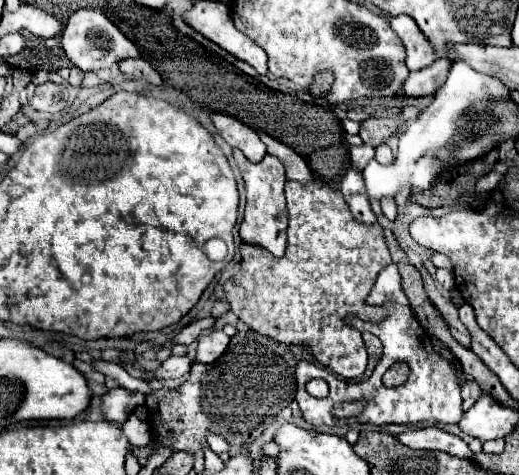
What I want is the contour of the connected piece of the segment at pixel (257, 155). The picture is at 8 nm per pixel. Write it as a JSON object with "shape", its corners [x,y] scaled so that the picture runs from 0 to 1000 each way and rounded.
{"shape":[[[410,236],[407,253],[410,253],[414,269],[418,269],[418,282],[441,307],[461,312],[484,341],[503,341],[507,337],[507,328],[514,324],[514,316],[511,316],[511,303],[503,299],[503,291],[495,286],[491,274],[484,274],[472,261],[464,261],[449,244],[422,240],[422,236]]]}

